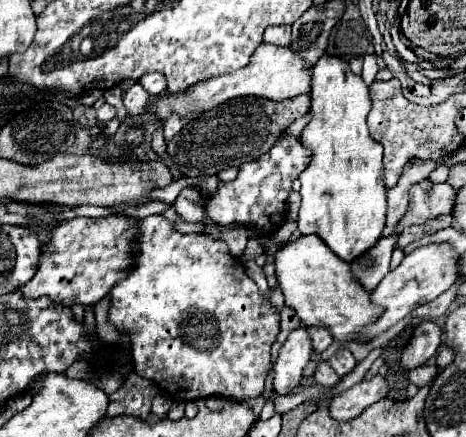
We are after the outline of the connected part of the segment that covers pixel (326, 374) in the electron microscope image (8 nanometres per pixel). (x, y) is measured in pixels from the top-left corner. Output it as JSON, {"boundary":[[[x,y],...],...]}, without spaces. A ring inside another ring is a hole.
{"boundary":[[[320,361],[320,363],[316,365],[314,379],[316,379],[316,383],[320,383],[320,385],[324,385],[324,387],[330,387],[330,385],[334,385],[334,383],[340,381],[340,377],[332,371],[332,367],[328,365],[328,361]]]}

